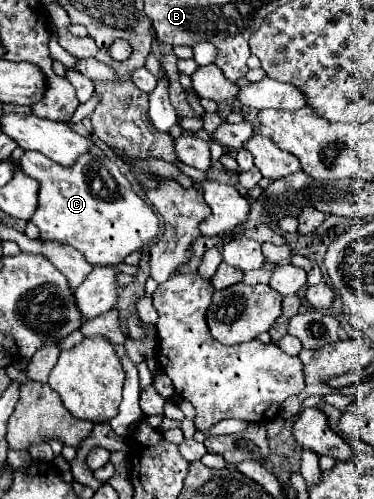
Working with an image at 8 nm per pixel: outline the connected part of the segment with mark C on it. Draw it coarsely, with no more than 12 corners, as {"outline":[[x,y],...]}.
{"outline":[[27,150],[31,222],[91,266],[159,236],[109,154],[61,166]]}

